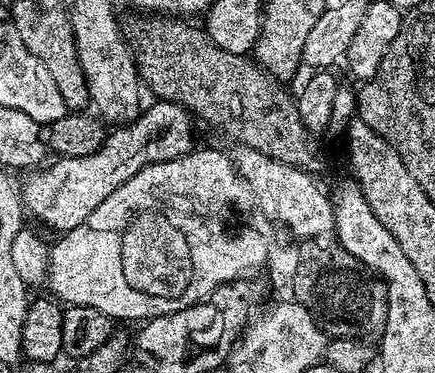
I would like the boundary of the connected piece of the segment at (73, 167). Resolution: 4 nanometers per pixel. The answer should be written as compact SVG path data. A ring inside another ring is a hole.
M152 103L152 107L144 111L142 108L133 121L116 126L119 128L104 138L103 147L97 153L89 153L89 157L59 157L52 167L32 170L23 187L21 183L24 208L41 222L48 223L55 233L66 233L77 229L113 189L121 189L121 185L125 185L129 177L137 177L141 169L188 155L196 146L195 127L191 124L193 115L179 103Z

